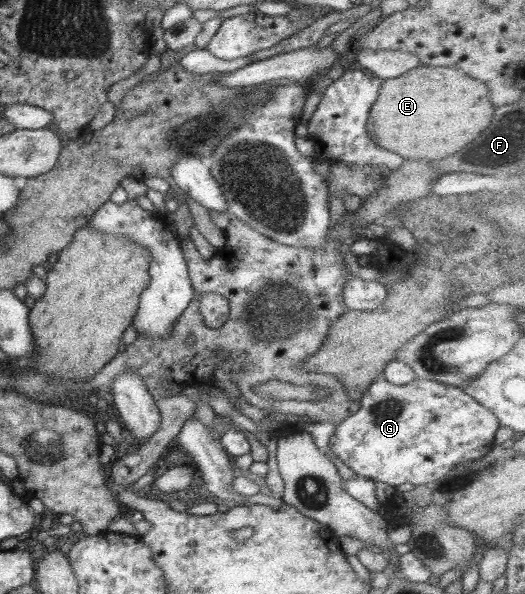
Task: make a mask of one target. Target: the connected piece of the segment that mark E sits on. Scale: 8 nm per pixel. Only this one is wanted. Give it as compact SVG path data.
M418 65L394 79L382 80L365 129L378 147L392 149L404 159L440 159L478 137L492 119L494 104L488 85L457 67Z

